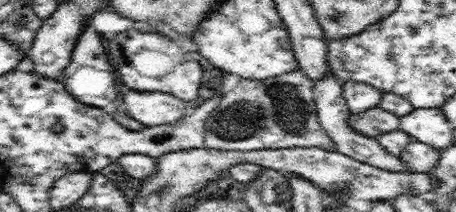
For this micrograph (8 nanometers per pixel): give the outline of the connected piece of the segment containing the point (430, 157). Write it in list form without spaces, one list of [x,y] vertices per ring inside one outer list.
[[[410,140],[406,148],[399,154],[402,162],[405,164],[405,170],[409,173],[430,172],[440,160],[440,149],[435,146]]]

